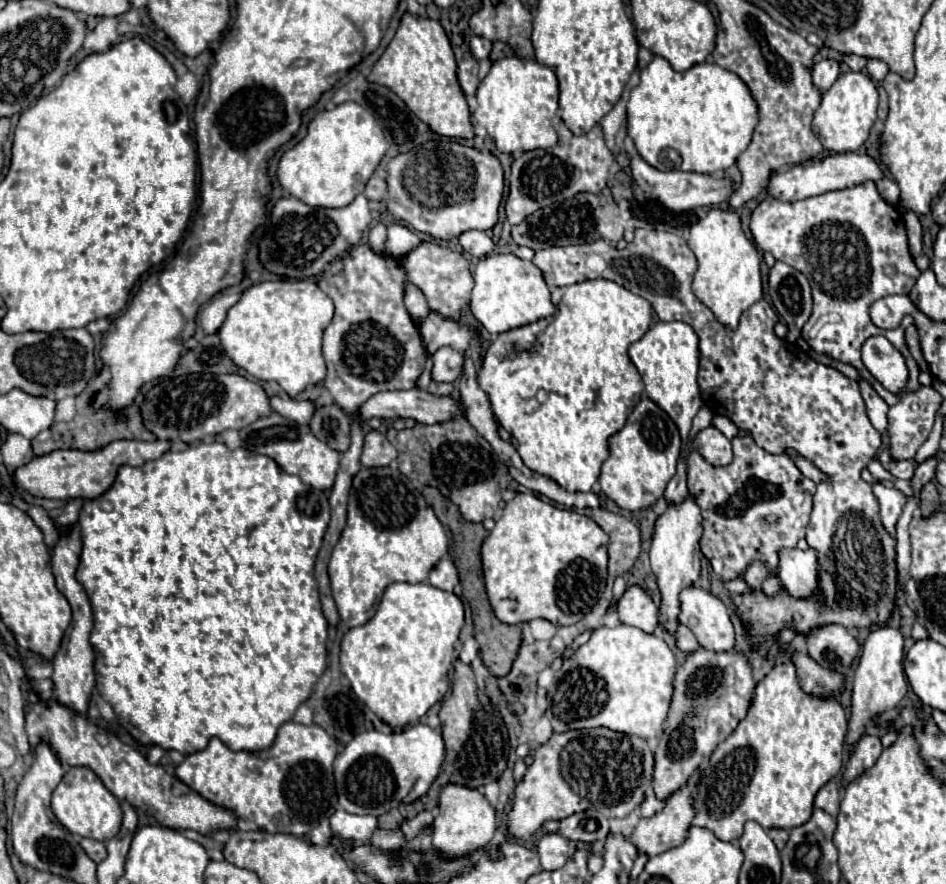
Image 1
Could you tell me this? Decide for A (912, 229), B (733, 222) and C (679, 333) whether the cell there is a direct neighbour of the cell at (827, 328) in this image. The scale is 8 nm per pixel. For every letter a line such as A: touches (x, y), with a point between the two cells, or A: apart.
A: touches (906, 236)
B: touches (755, 245)
C: apart

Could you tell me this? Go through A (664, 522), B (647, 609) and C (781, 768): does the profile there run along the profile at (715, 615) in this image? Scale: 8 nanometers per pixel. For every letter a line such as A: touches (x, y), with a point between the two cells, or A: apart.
A: touches (680, 602)
B: apart
C: apart

